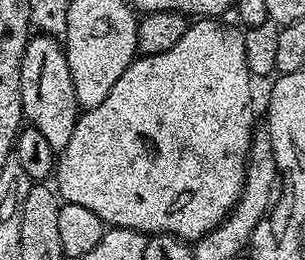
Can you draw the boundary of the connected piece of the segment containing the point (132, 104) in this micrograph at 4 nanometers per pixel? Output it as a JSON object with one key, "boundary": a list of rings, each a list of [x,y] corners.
{"boundary":[[[197,19],[190,24],[188,31],[171,47],[171,51],[163,51],[159,55],[138,56],[115,79],[115,87],[111,87],[111,95],[99,103],[99,107],[84,110],[75,123],[75,135],[71,135],[71,143],[60,150],[55,161],[56,192],[65,203],[79,203],[87,207],[87,211],[95,211],[106,226],[118,229],[134,229],[146,235],[168,235],[180,237],[182,242],[196,243],[200,237],[224,219],[233,209],[233,204],[241,197],[241,189],[245,186],[245,167],[249,164],[249,149],[253,145],[253,85],[251,74],[245,58],[245,35],[233,25],[224,25],[221,19]]]}

